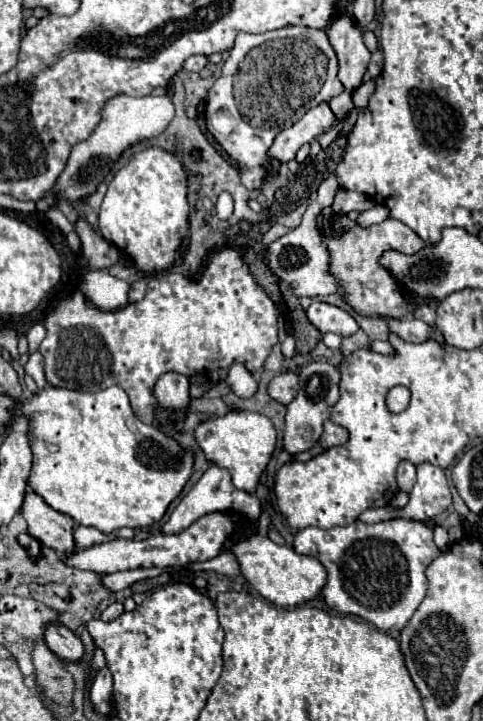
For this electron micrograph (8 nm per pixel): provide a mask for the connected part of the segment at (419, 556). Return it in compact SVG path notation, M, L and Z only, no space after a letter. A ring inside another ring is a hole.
M389 519L373 525L355 521L351 525L331 527L327 531L319 527L307 527L295 535L293 549L301 555L319 559L327 569L327 583L323 585L321 595L329 609L337 613L357 615L373 623L381 631L401 631L407 625L427 593L425 569L435 559L435 555L439 555L439 549L433 543L433 531L425 523L411 519Z

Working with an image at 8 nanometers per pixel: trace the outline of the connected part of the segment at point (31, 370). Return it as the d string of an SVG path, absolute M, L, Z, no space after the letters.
M33 353L29 355L29 361L25 363L25 373L29 373L37 387L45 387L47 381L45 381L45 375L43 375L43 355L41 353Z

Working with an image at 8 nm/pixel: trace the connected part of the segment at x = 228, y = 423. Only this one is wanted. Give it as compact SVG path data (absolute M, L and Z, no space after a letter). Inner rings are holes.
M229 411L221 417L211 417L197 425L195 441L205 453L205 459L231 473L233 485L241 491L253 491L259 483L259 475L267 467L275 449L273 423L255 411Z

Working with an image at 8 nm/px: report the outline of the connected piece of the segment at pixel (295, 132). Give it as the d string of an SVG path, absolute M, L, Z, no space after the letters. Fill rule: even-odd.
M321 103L319 107L313 107L311 111L305 113L303 119L299 119L295 125L289 129L283 129L273 145L269 147L269 157L281 163L287 163L295 159L295 153L305 145L317 139L321 133L331 129L335 123L335 115L331 113L327 103Z

